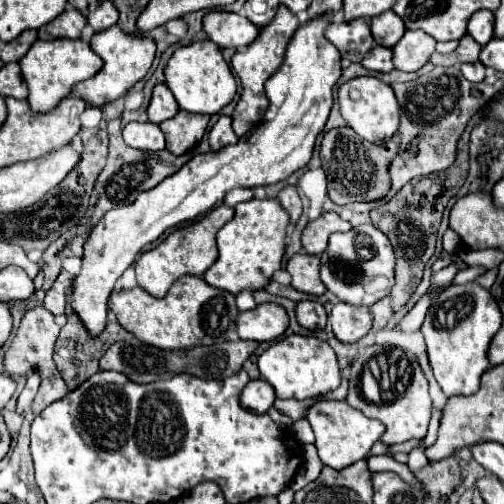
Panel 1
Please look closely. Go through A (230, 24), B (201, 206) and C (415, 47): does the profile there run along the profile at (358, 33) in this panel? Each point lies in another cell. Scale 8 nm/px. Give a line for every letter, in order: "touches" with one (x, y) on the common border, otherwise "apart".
A: apart
B: touches (329, 40)
C: apart

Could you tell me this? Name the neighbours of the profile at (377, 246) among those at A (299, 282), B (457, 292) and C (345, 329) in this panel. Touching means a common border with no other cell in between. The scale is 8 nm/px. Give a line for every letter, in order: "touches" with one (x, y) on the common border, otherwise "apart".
A: touches (320, 274)
B: apart
C: touches (353, 304)

